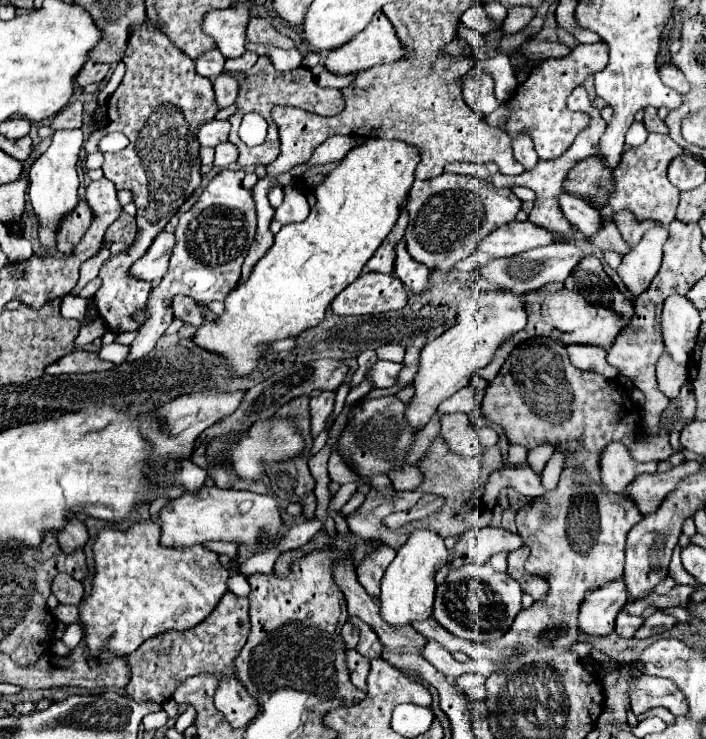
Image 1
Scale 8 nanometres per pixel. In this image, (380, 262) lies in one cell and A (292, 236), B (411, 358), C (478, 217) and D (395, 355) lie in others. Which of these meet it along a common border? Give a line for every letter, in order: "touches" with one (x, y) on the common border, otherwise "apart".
A: touches (385, 238)
B: apart
C: touches (407, 222)
D: apart

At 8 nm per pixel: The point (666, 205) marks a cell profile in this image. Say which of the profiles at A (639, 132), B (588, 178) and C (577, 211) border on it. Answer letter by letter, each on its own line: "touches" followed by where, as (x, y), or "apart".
A: touches (638, 145)
B: touches (613, 190)
C: touches (602, 215)

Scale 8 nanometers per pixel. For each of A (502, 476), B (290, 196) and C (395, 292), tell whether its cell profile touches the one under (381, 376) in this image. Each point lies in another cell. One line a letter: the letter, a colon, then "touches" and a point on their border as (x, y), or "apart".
A: apart
B: apart
C: apart

